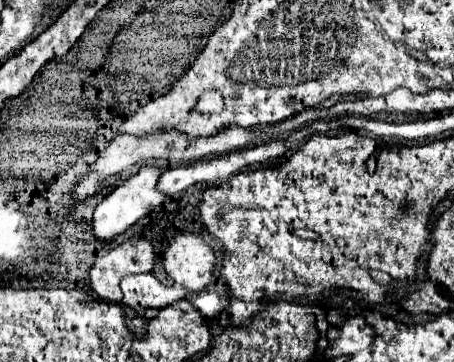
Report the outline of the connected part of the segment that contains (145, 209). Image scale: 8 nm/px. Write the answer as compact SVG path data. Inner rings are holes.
M142 166L140 172L132 178L128 178L124 184L120 184L118 188L114 188L94 210L92 216L92 232L98 240L110 242L114 240L118 234L126 232L130 226L134 226L142 216L146 216L154 206L164 202L164 196L160 192L156 192L156 180L158 174L162 174L160 168L154 166Z

